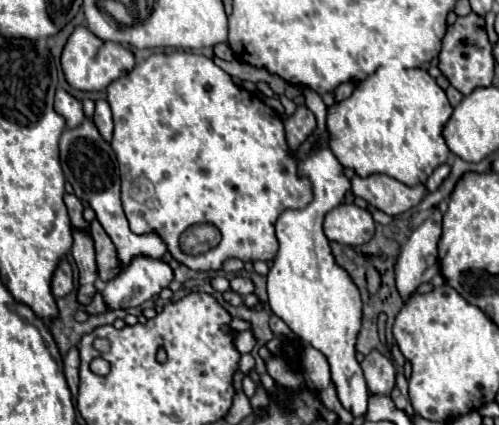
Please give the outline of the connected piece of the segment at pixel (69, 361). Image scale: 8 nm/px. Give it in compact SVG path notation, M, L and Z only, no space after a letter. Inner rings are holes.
M70 348L68 354L64 356L64 374L66 374L66 380L68 380L72 396L78 394L78 368L80 368L78 348Z

